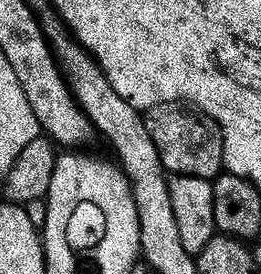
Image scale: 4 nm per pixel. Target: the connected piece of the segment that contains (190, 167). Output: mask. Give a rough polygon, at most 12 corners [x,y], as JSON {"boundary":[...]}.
{"boundary":[[179,102],[143,111],[169,175],[212,180],[222,132]]}

